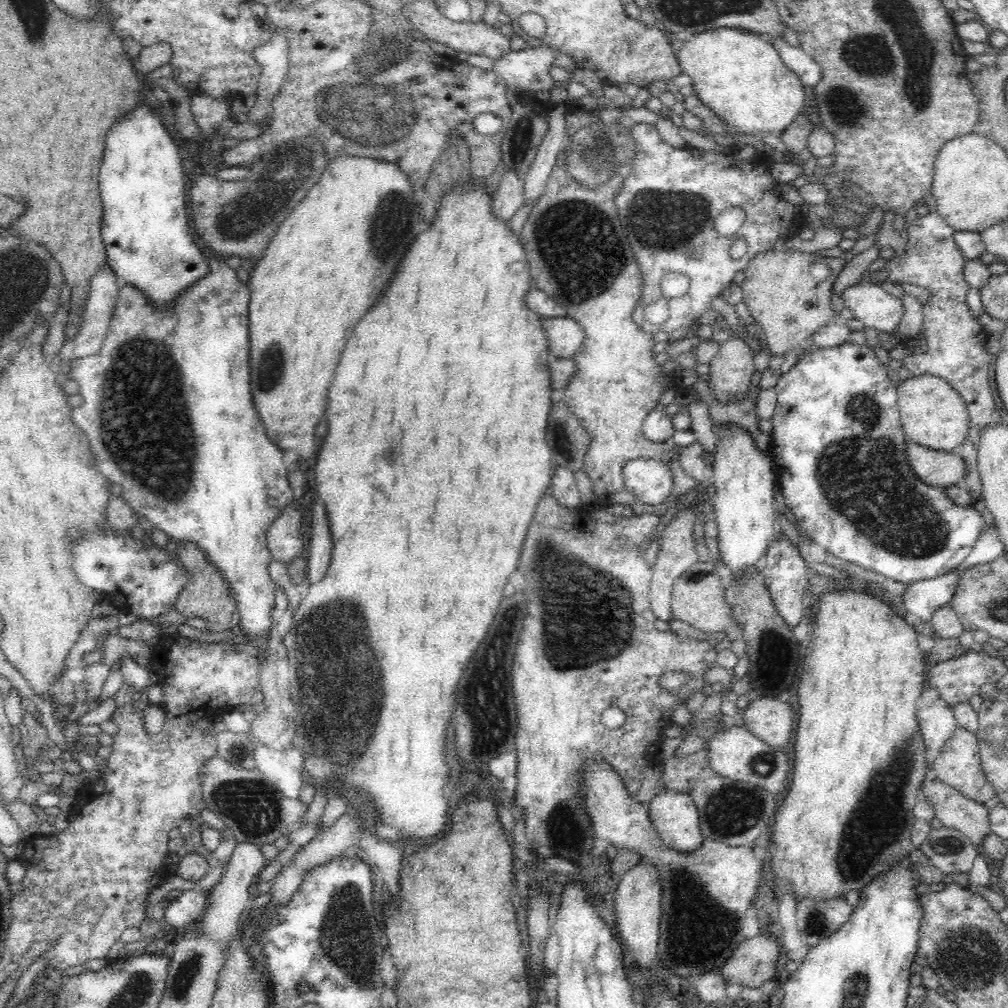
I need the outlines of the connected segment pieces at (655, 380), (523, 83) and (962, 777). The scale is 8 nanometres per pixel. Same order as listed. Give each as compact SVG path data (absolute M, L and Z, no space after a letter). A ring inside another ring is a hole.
M562 147L556 155L555 164L542 194L532 204L530 218L524 223L519 244L524 246L525 256L530 264L532 286L560 304L565 309L565 317L572 318L584 331L582 346L571 357L576 363L577 373L571 377L567 388L559 394L590 437L581 469L593 482L592 492L595 499L582 502L581 508L606 509L612 504L622 504L636 515L654 513L663 516L678 496L694 490L696 483L682 469L679 452L674 451L671 442L654 442L643 433L643 420L648 412L658 405L664 389L672 387L676 391L684 387L679 384L678 374L664 376L661 366L652 359L655 343L652 335L639 329L632 319L633 311L640 299L643 279L614 206L614 194L622 186L622 178L623 176L614 170L612 176L600 186L582 186L567 173L567 150ZM635 458L658 459L670 469L673 488L671 495L664 502L656 505L646 504L636 499L632 493L625 492L622 466Z
M526 47L524 50L510 51L508 54L500 56L493 60L492 71L500 75L507 86L514 90L520 90L526 94L533 94L539 91L549 91L550 88L564 88L570 98L570 101L578 100L581 97L590 94L589 90L582 83L567 80L565 82L554 80L548 73L552 66L552 60L558 56L558 50L550 47Z
M957 727L953 731L953 736L944 744L942 752L934 762L933 769L935 779L954 788L964 797L970 798L976 803L984 805L995 797L993 787L981 768L977 736L964 728Z

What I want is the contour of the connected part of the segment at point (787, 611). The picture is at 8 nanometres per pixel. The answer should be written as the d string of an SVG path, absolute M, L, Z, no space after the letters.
M782 535L780 539L778 539L773 545L769 545L766 554L764 556L764 560L761 563L760 571L762 572L762 577L764 579L764 587L768 589L768 593L770 593L770 597L772 597L772 602L778 611L778 614L782 616L786 624L792 628L794 628L799 622L800 618L804 616L808 611L808 609L813 608L804 608L803 599L806 595L805 591L808 588L808 576L807 576L807 567L804 559L800 555L800 551L798 547L794 547L790 540L786 535Z

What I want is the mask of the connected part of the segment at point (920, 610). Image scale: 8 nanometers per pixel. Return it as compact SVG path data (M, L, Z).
M950 571L936 578L911 582L902 595L902 611L905 616L929 622L936 609L948 605L954 588L960 580L960 571Z

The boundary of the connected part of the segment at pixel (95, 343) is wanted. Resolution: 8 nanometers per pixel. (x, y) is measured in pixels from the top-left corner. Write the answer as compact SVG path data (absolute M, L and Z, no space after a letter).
M104 266L94 278L92 278L91 290L84 308L84 316L82 316L82 324L79 326L78 332L73 339L66 340L62 348L56 354L56 360L72 361L80 357L87 357L96 354L102 346L104 337L106 336L108 325L114 316L114 310L118 298L120 283L116 276L111 272L110 266Z

